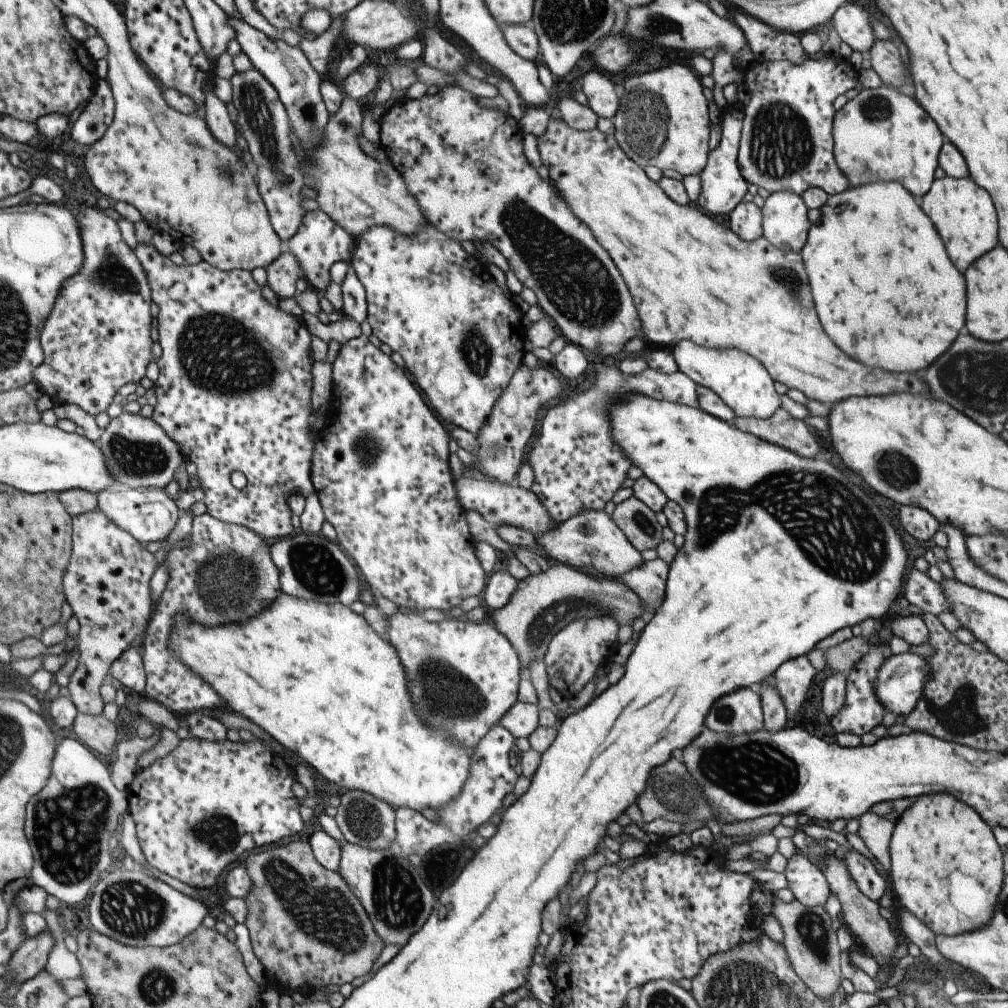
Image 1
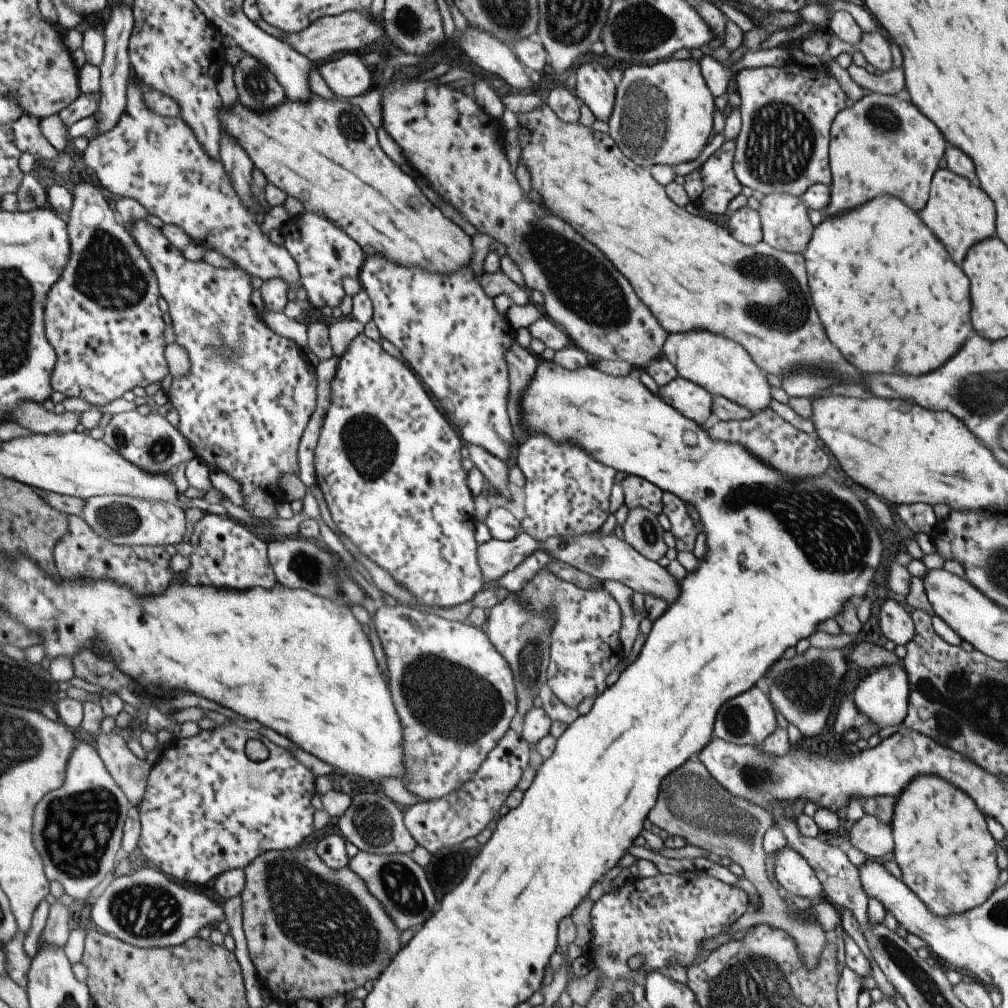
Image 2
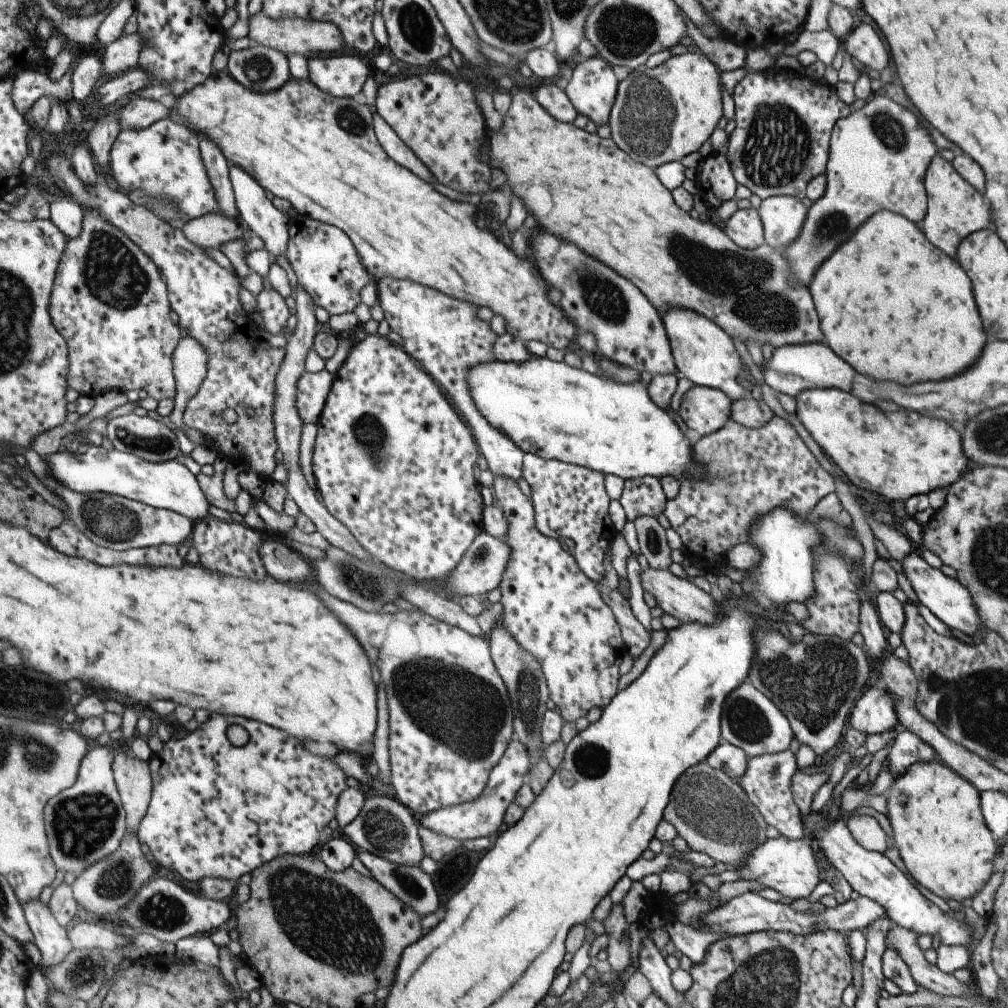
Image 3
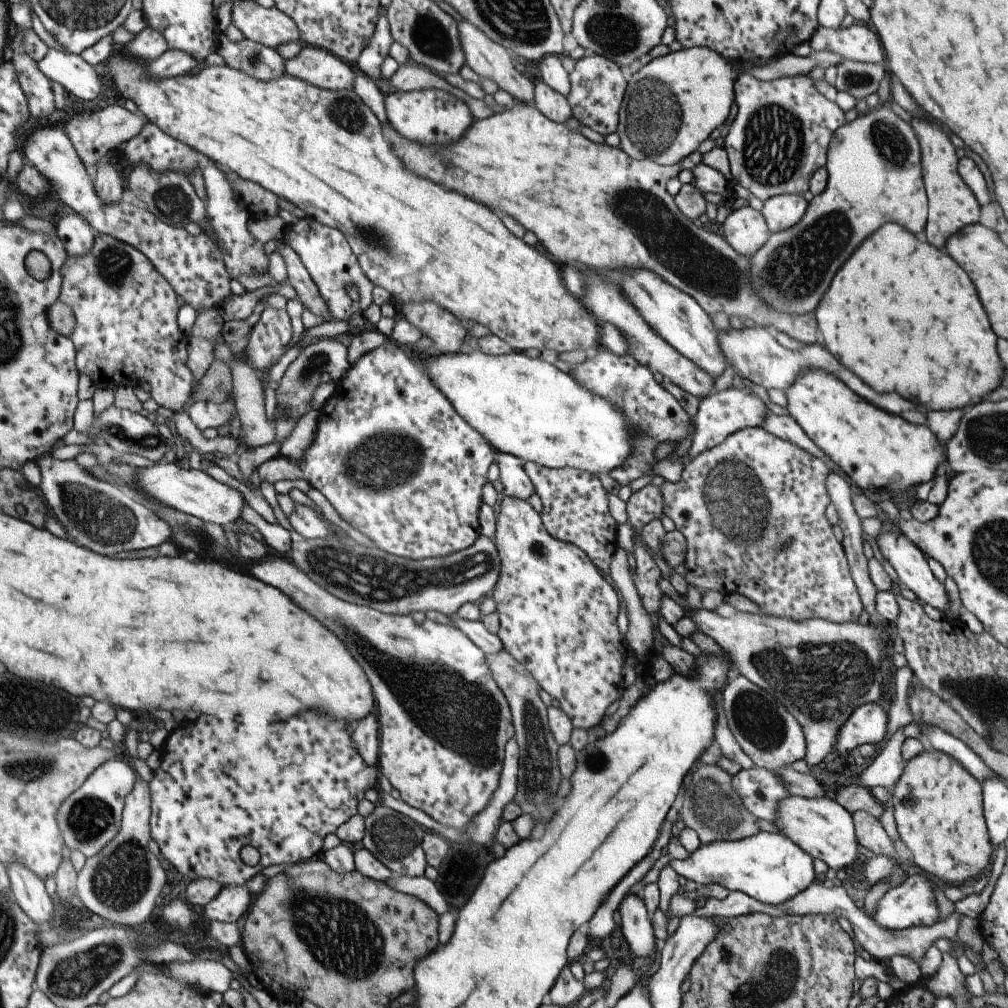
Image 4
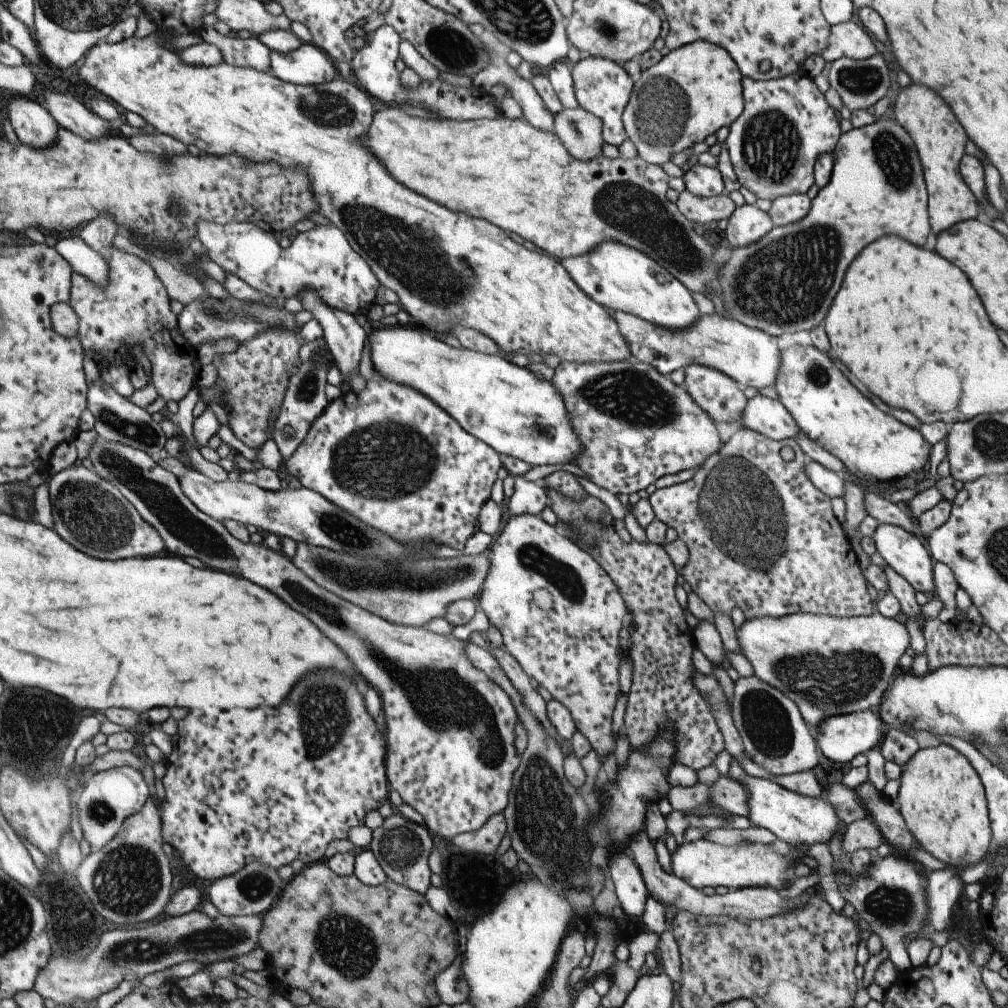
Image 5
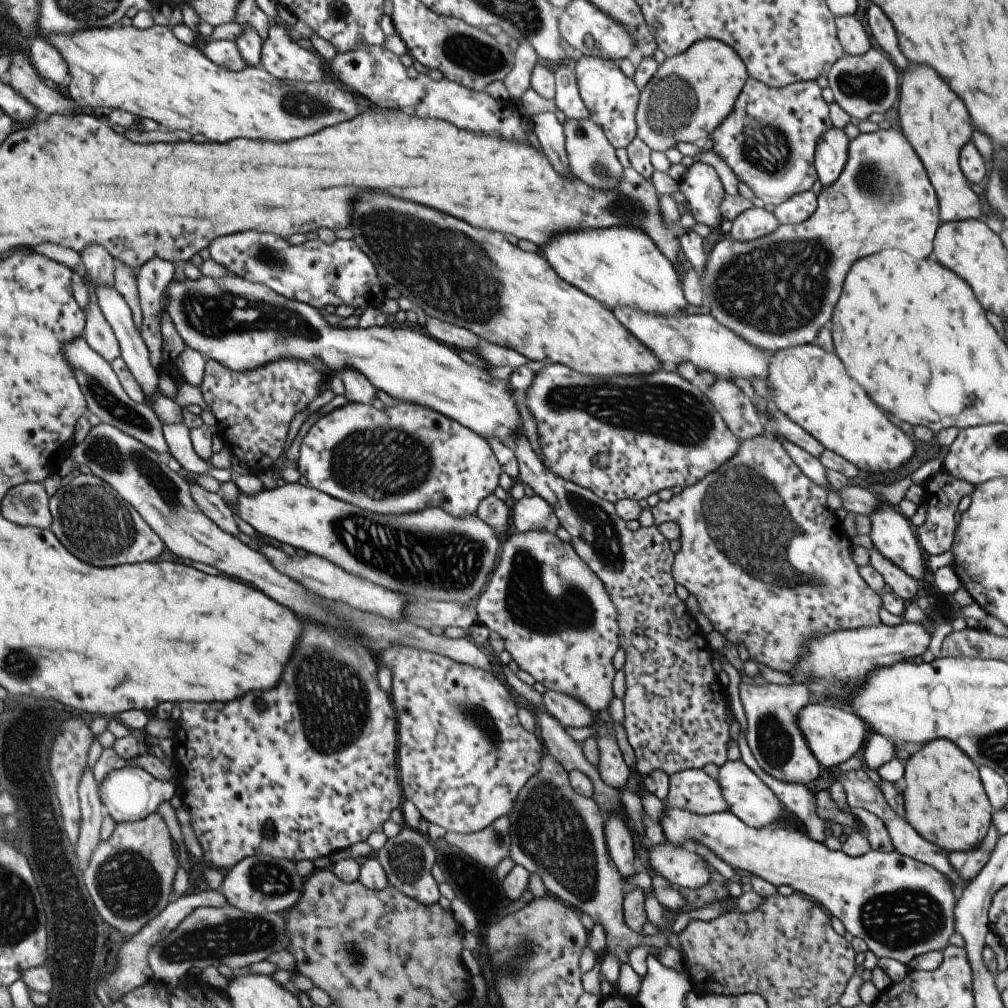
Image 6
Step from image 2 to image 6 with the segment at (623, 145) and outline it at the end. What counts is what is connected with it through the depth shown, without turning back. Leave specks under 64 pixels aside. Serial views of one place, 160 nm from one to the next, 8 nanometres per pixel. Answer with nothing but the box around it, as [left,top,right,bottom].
[634,39,748,152]

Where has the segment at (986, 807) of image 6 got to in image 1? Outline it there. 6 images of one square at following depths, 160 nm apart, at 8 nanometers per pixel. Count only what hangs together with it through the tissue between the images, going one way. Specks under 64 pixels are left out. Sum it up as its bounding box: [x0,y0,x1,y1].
[888,793,1002,935]

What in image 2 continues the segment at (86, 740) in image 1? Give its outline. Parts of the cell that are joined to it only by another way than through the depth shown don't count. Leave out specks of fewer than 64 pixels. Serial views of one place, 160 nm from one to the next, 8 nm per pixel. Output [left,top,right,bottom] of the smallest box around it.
[94,731,151,807]

